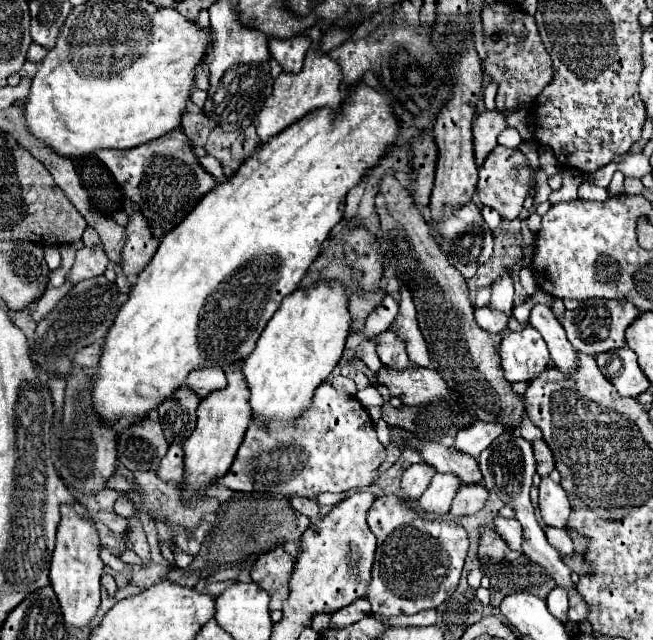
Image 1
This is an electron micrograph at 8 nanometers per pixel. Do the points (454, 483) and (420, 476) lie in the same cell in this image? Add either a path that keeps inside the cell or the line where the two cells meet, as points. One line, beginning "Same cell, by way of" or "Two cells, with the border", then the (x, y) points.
Two cells, with the border (415, 503), (418, 501), (418, 498), (420, 498), (420, 496), (424, 493), (424, 490), (426, 490), (428, 484), (430, 484), (432, 478), (437, 473)

